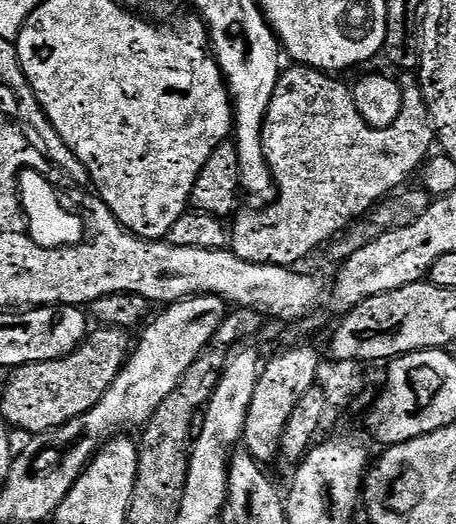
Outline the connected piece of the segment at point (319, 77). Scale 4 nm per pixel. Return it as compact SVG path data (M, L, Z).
M291 65L288 71L286 68L280 74L277 81L277 89L273 89L273 97L271 98L267 116L263 122L263 152L267 158L271 175L275 179L277 198L270 205L264 206L262 209L255 209L259 211L246 211L246 209L243 209L234 216L233 226L229 231L229 247L237 257L241 257L250 263L271 263L274 267L294 268L296 265L299 265L299 262L306 255L313 254L322 243L324 245L330 244L336 236L346 232L352 223L362 219L376 203L381 203L392 193L398 192L406 184L403 182L415 170L416 174L426 164L429 156L432 154L433 148L431 148L431 143L433 147L437 136L431 121L431 114L427 108L427 102L423 96L423 88L419 86L418 78L414 74L407 73L402 76L403 104L401 105L401 113L397 117L397 121L393 121L393 125L389 125L385 129L377 129L367 124L365 117L361 117L361 113L357 113L357 105L351 96L351 87L348 84L343 84L339 79L342 78L332 77L328 72L319 71L316 67L304 67L302 65Z

